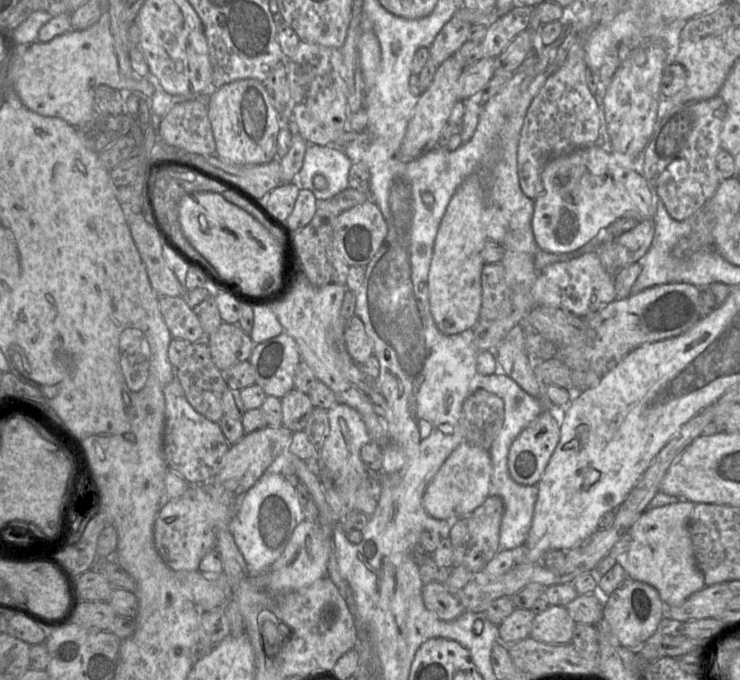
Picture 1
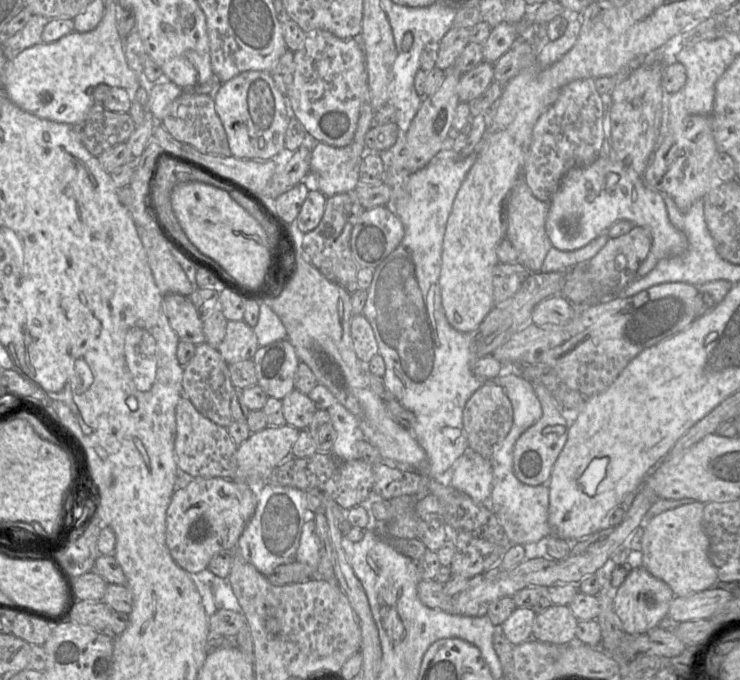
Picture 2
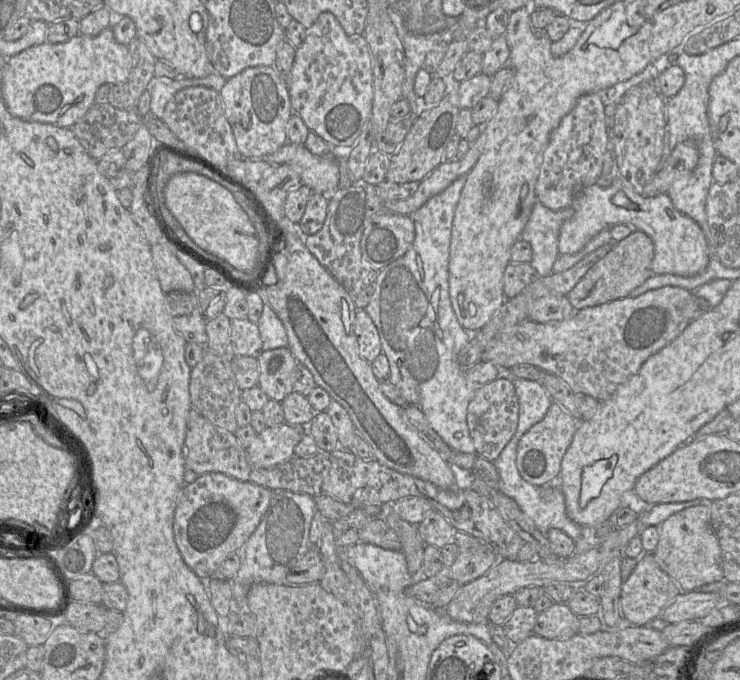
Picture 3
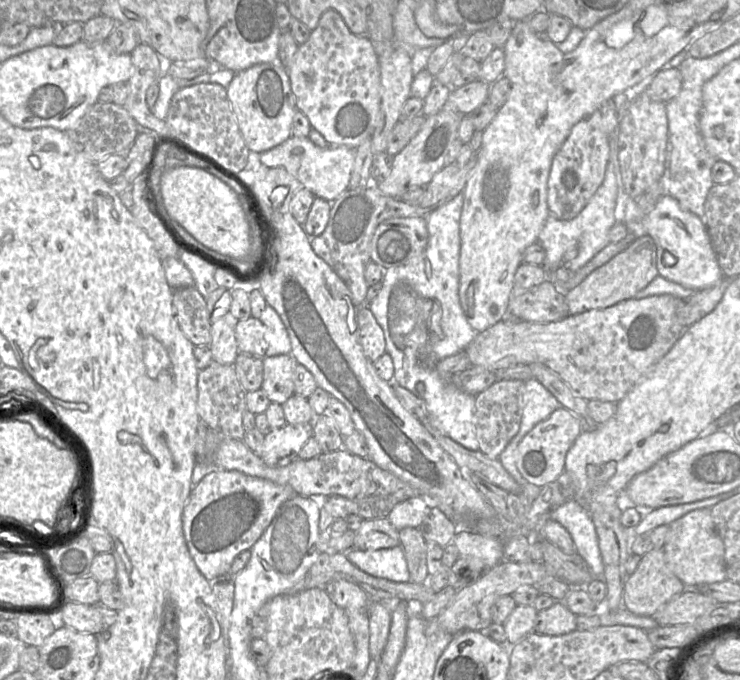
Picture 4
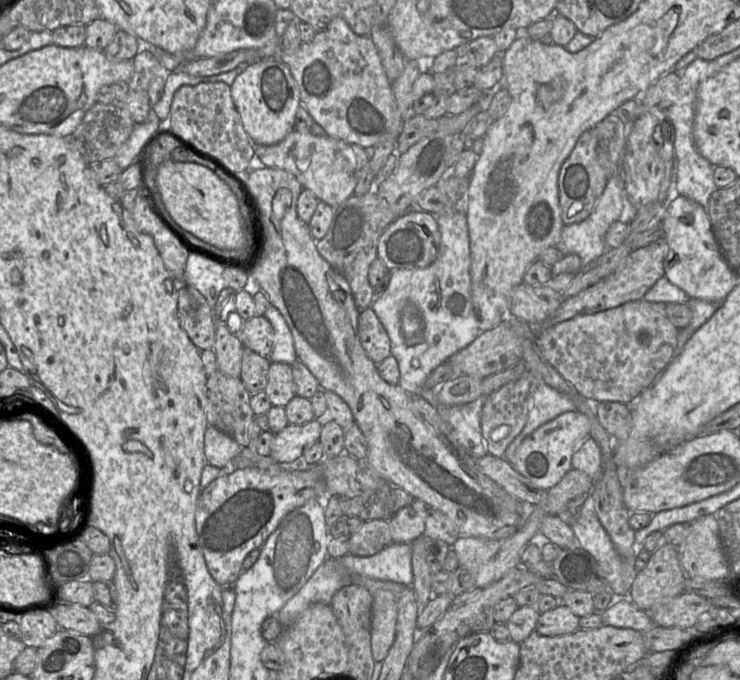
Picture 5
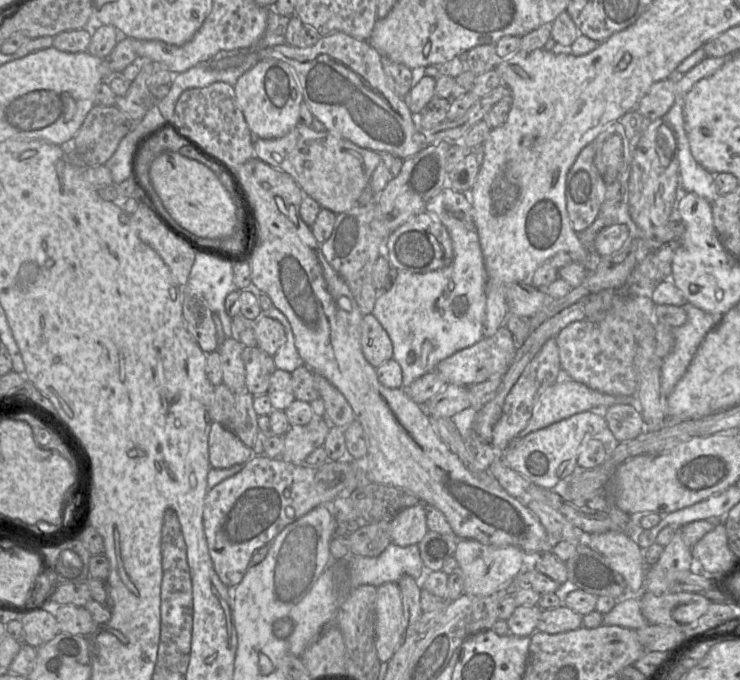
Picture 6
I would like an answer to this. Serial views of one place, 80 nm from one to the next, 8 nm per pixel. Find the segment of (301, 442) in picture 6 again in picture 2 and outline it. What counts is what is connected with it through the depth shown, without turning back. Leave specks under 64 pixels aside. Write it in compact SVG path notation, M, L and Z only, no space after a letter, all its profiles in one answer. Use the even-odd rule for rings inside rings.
M285 424L280 427L266 427L251 433L237 449L237 469L235 479L250 483L258 488L264 484L267 476L291 456L293 444L300 430Z

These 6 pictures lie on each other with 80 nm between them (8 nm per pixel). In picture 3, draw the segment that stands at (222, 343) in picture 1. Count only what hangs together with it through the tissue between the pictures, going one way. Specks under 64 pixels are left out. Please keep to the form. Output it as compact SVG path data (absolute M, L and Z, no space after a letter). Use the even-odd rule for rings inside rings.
M234 319L230 322L232 354L258 358L263 352L262 340L257 324L248 319Z

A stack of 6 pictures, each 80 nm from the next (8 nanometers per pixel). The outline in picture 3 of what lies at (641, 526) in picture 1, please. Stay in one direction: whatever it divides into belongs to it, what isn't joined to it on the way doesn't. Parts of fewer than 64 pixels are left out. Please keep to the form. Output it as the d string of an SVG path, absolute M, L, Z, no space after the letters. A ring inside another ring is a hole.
M699 505L683 509L656 527L659 541L653 551L654 558L681 592L697 590L703 585L724 579L721 548L711 526L709 507Z

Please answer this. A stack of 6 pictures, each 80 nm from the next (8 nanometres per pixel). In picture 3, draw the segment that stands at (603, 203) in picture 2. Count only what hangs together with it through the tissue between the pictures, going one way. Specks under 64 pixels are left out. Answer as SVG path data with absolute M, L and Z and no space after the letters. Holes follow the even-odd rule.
M627 182L624 188L612 193L606 193L607 187L597 183L583 188L574 198L571 208L573 214L562 224L558 238L558 251L560 254L574 254L580 251L595 235L606 228L616 224L627 224L633 230L647 234L654 244L654 256L651 267L653 274L674 274L680 276L693 276L702 272L711 258L711 249L700 226L690 217L678 211L667 194L646 197L633 189Z

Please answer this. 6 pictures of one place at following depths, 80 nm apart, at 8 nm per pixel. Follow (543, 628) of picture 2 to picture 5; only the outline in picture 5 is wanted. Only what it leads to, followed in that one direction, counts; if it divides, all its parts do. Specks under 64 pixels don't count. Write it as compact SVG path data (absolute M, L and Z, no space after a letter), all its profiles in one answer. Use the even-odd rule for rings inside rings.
M564 604L540 613L535 631L543 636L560 636L577 631L581 617L574 615Z

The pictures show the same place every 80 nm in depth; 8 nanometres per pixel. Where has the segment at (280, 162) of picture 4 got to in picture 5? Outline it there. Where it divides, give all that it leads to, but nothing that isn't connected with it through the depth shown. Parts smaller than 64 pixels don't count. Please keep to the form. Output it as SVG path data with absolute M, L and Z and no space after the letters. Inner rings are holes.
M291 131L282 141L274 145L254 145L255 163L267 168L285 170L294 175L303 189L310 190L319 201L332 208L338 207L349 197L354 195L360 170L369 162L370 150L366 150L356 144L330 137L328 135L315 136L310 132L302 133Z

